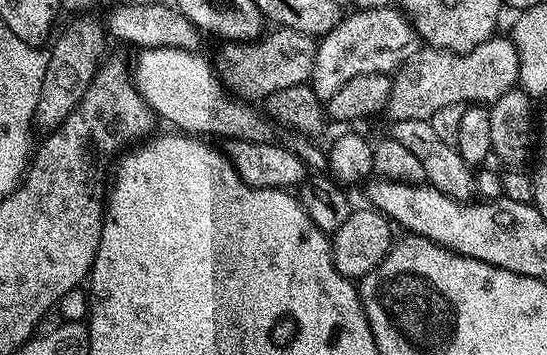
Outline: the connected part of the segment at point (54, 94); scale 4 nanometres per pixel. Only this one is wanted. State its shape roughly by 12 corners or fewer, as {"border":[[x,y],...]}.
{"border":[[81,16],[49,50],[34,125],[50,132],[85,96],[109,42]]}

